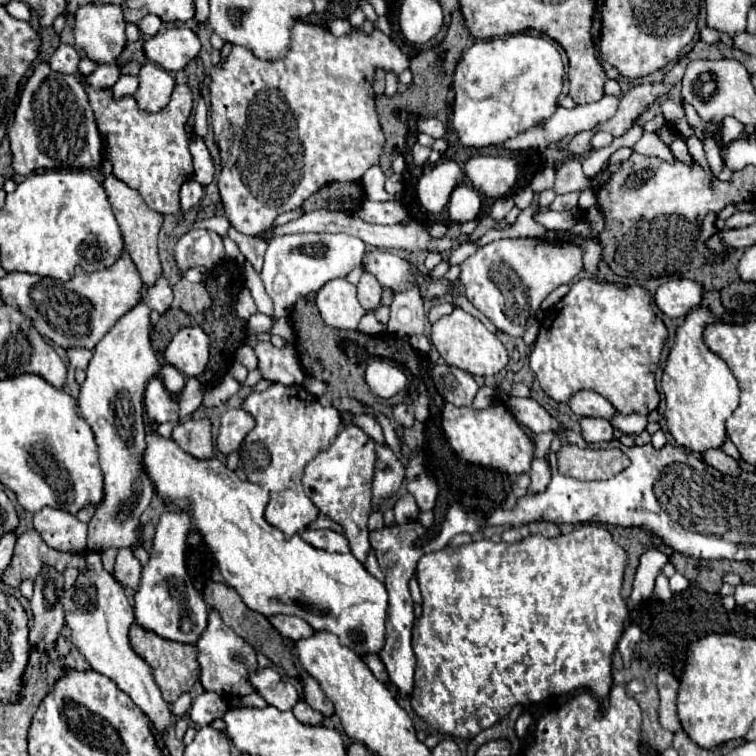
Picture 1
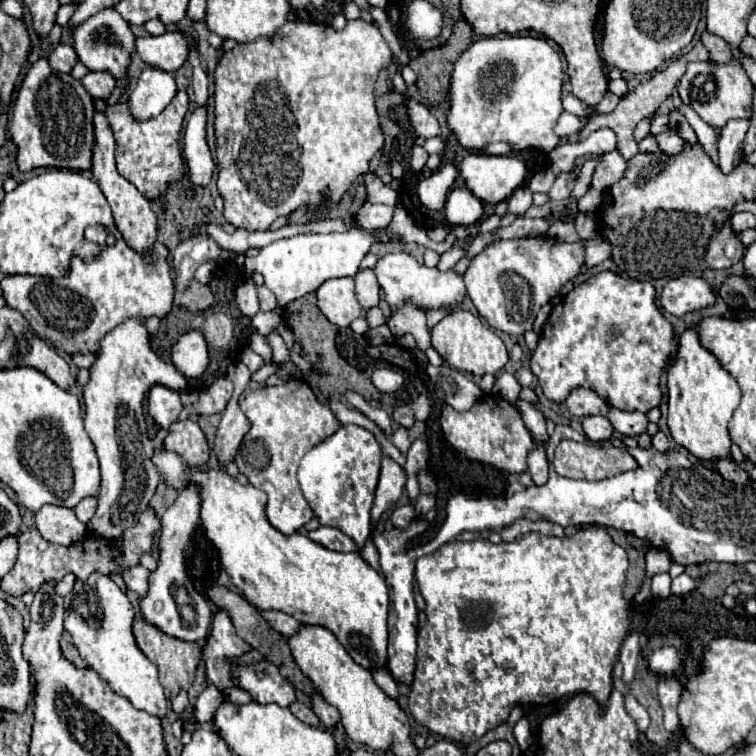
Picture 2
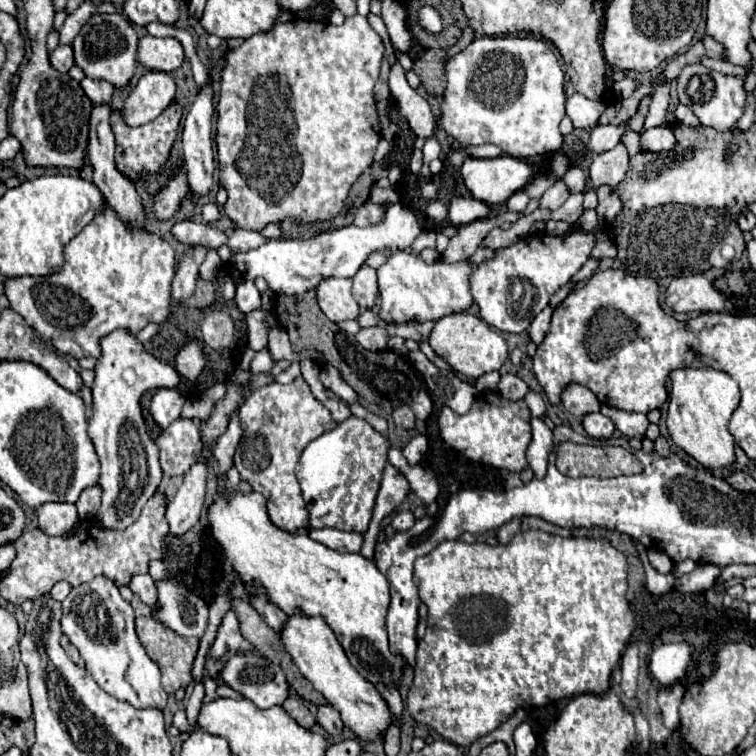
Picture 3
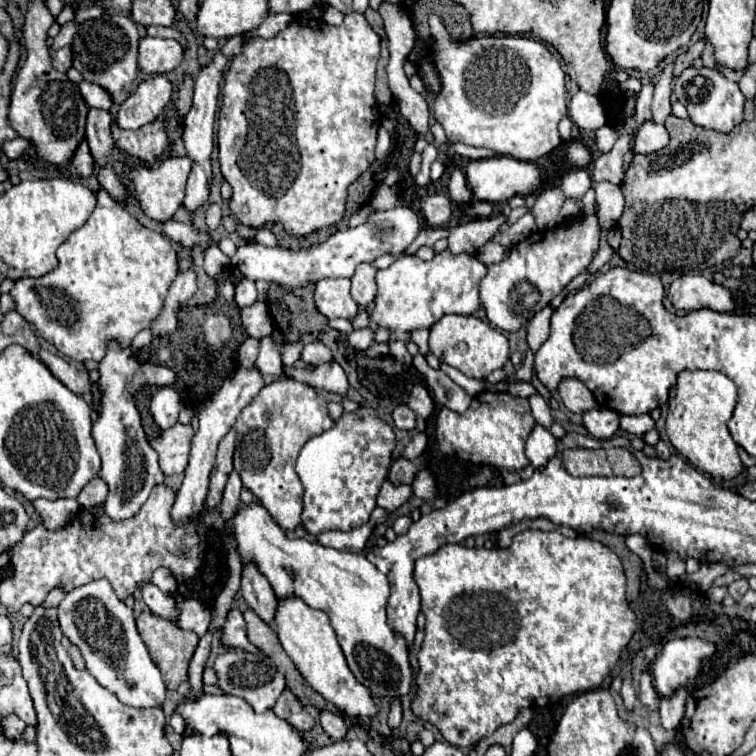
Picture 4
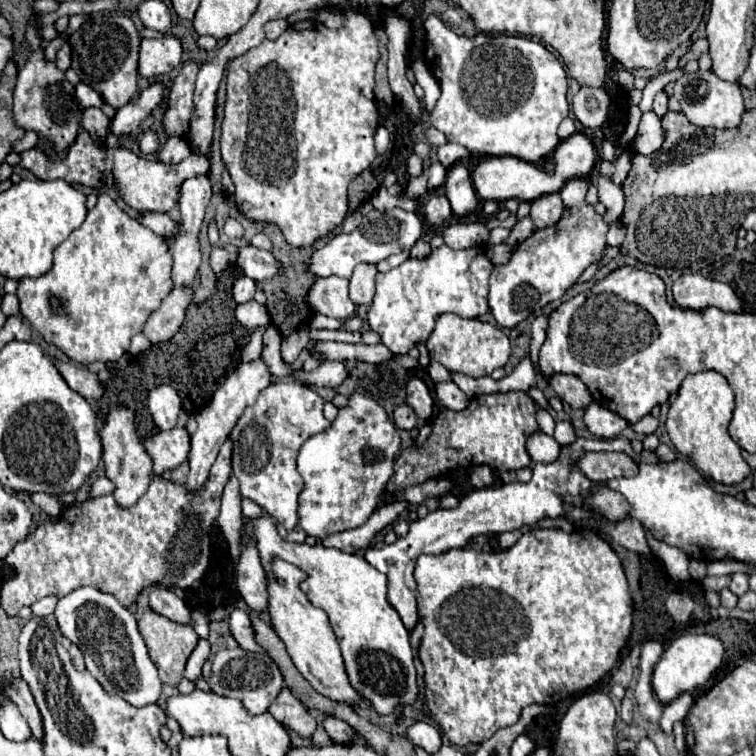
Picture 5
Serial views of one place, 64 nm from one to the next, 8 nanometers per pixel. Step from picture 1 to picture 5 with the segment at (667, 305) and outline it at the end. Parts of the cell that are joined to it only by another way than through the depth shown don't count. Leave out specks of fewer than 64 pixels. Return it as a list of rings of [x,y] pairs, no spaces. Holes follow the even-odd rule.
[[[687,271],[672,284],[674,300],[680,308],[704,310],[708,306],[716,306],[724,312],[740,312],[742,304],[734,290],[718,280],[704,278],[697,272]]]

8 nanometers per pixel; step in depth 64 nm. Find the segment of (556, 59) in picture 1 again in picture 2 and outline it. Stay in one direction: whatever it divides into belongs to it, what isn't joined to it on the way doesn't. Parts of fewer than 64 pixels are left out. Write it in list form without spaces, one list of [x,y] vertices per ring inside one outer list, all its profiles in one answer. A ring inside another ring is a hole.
[[[480,38],[454,66],[448,126],[458,142],[470,150],[482,150],[492,142],[508,142],[514,150],[542,148],[550,152],[560,140],[552,128],[562,114],[562,78],[560,54],[544,38]]]

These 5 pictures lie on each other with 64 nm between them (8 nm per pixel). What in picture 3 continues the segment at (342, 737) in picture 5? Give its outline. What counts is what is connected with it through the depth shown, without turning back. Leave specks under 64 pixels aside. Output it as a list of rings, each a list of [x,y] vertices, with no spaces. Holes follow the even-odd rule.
[[[318,706],[316,718],[320,722],[320,726],[330,734],[330,736],[338,736],[342,732],[342,720],[340,720],[340,712],[332,706]]]

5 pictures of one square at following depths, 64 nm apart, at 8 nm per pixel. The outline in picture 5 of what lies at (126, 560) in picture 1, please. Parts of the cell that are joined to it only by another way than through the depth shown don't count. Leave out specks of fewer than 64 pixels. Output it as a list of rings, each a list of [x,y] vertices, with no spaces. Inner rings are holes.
[[[154,588],[148,594],[148,602],[150,608],[162,616],[166,616],[168,620],[174,620],[178,624],[188,624],[190,622],[190,608],[184,606],[184,600],[178,598],[174,592],[170,590],[162,590],[162,588]]]

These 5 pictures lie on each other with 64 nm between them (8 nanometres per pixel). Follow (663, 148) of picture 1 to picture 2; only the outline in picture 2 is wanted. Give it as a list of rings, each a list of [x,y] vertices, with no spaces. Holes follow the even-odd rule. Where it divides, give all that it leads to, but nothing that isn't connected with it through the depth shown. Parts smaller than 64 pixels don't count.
[[[648,134],[644,140],[638,142],[638,148],[640,152],[650,152],[650,154],[664,154],[660,148],[658,148],[658,142],[656,142],[656,136]]]

